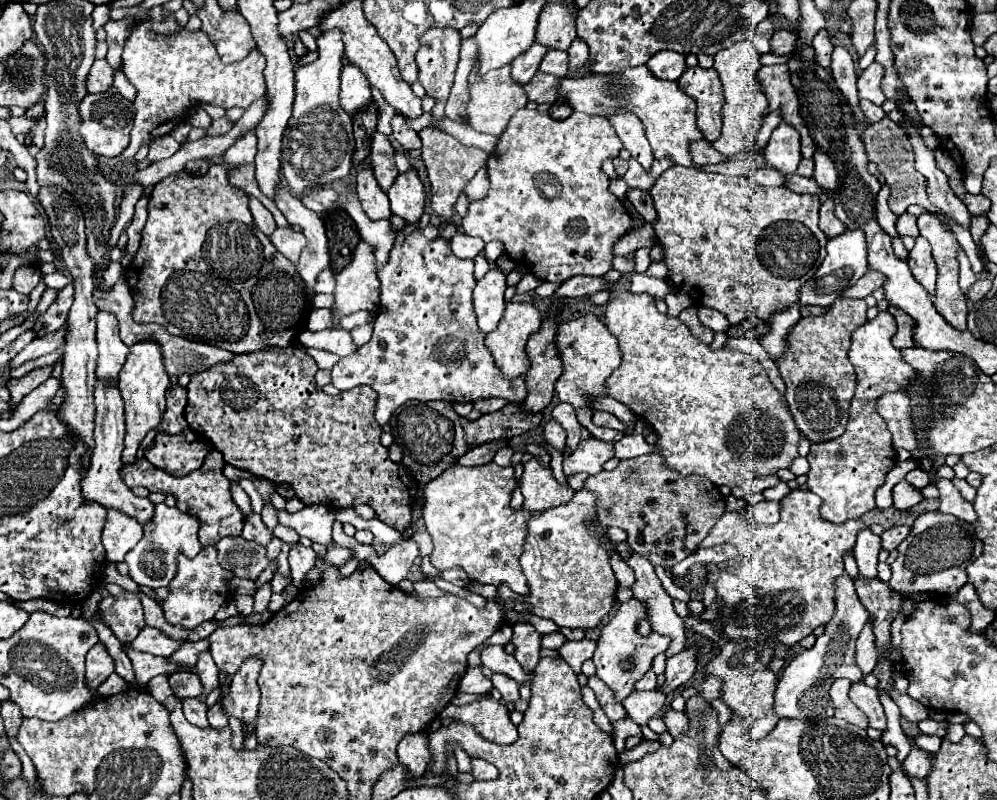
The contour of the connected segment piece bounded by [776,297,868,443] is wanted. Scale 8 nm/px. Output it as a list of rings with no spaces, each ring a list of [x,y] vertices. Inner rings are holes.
[[[838,297],[832,307],[828,307],[828,311],[824,315],[818,317],[804,317],[798,321],[796,327],[790,329],[786,341],[786,349],[784,353],[776,359],[780,377],[786,383],[786,403],[788,409],[794,417],[798,431],[810,441],[810,443],[820,443],[820,441],[832,441],[836,437],[840,437],[846,429],[848,423],[848,407],[850,401],[854,397],[856,391],[856,371],[848,359],[848,351],[850,351],[850,337],[854,333],[854,329],[858,329],[860,325],[866,323],[866,303],[864,299],[848,299],[848,297]],[[812,384],[817,385],[819,394],[822,389],[828,389],[830,393],[830,401],[836,401],[836,409],[840,409],[840,413],[836,413],[836,429],[827,429],[827,425],[808,425],[808,403],[800,404],[800,401],[808,401],[808,397],[812,397]]]

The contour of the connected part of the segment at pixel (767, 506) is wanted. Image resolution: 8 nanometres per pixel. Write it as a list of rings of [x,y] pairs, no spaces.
[[[762,501],[758,505],[748,507],[748,511],[756,517],[758,523],[776,523],[780,521],[780,503],[772,503],[772,501]]]

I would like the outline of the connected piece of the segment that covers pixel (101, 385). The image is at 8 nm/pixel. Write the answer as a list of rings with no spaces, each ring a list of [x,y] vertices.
[[[98,379],[94,385],[94,403],[96,403],[96,429],[94,429],[94,441],[96,447],[90,453],[90,467],[82,477],[82,497],[86,503],[100,503],[104,509],[116,509],[128,517],[134,517],[140,525],[148,523],[148,517],[152,517],[154,503],[150,499],[136,497],[122,481],[120,467],[122,467],[122,449],[124,449],[124,401],[120,397],[120,391],[110,381]]]

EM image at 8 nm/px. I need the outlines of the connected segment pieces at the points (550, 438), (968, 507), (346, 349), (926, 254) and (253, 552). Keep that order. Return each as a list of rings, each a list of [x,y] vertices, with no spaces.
[[[550,419],[544,425],[544,441],[552,447],[556,447],[558,451],[562,451],[566,447],[566,431],[562,429],[560,423],[556,423],[554,419]]]
[[[940,479],[936,487],[940,489],[940,511],[942,513],[952,513],[954,517],[968,521],[968,523],[974,523],[978,519],[972,503],[960,495],[960,491],[952,485],[952,481]]]
[[[304,329],[298,337],[298,343],[302,347],[316,347],[316,349],[326,349],[330,353],[336,353],[340,357],[346,357],[348,353],[356,351],[356,345],[350,337],[348,331],[344,329],[326,329],[320,333],[312,333]]]
[[[916,237],[916,245],[914,245],[914,249],[910,251],[910,257],[908,257],[908,265],[910,265],[910,271],[916,277],[916,281],[928,293],[934,293],[938,269],[936,269],[936,263],[934,263],[934,257],[932,257],[930,243],[924,237]]]
[[[224,537],[216,543],[218,563],[222,569],[232,571],[238,577],[246,577],[256,581],[256,577],[268,567],[266,549],[256,543],[248,543],[244,539]]]

